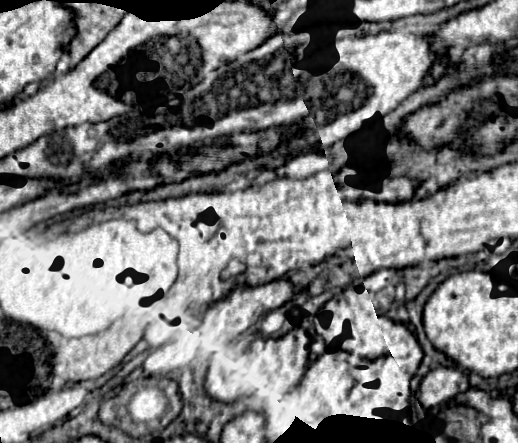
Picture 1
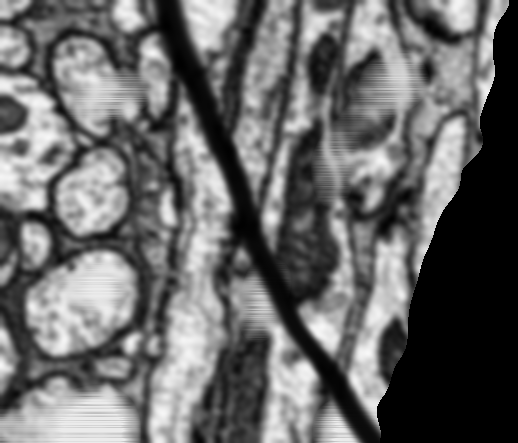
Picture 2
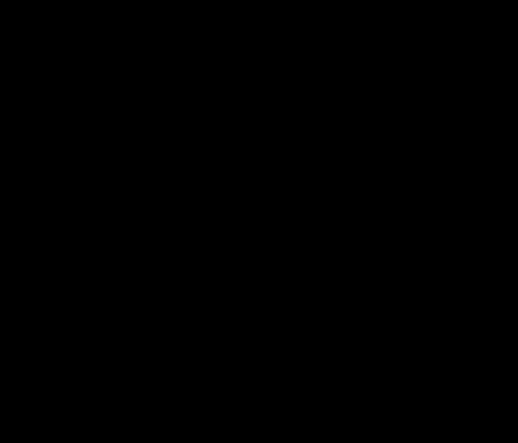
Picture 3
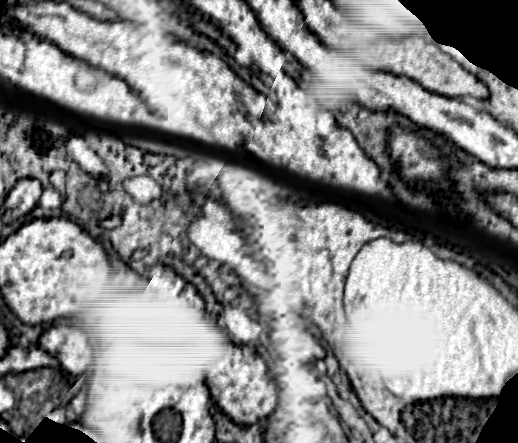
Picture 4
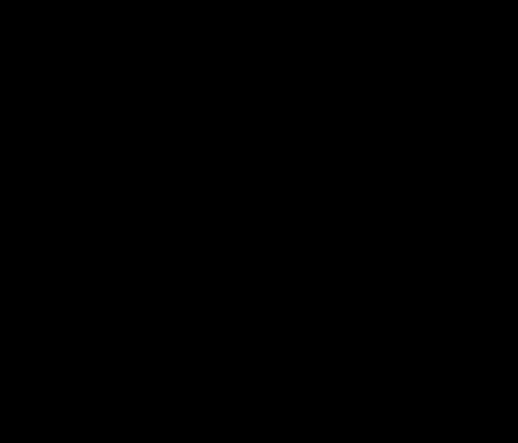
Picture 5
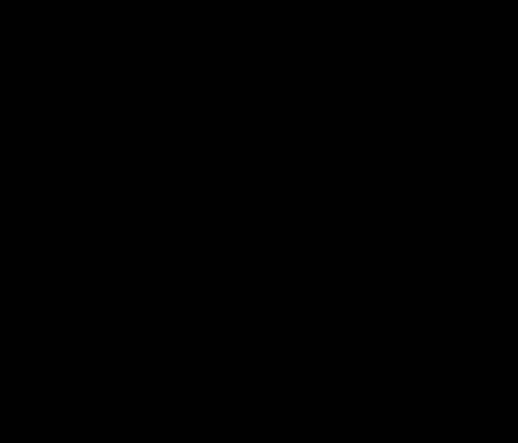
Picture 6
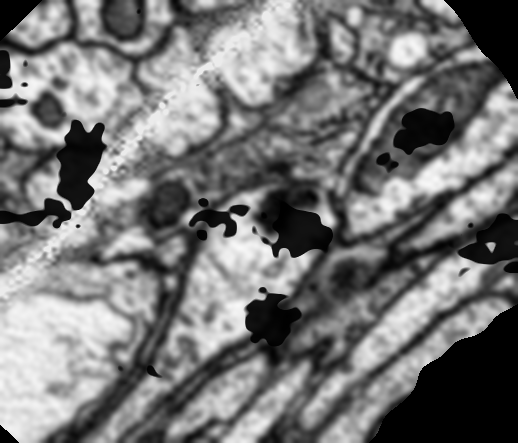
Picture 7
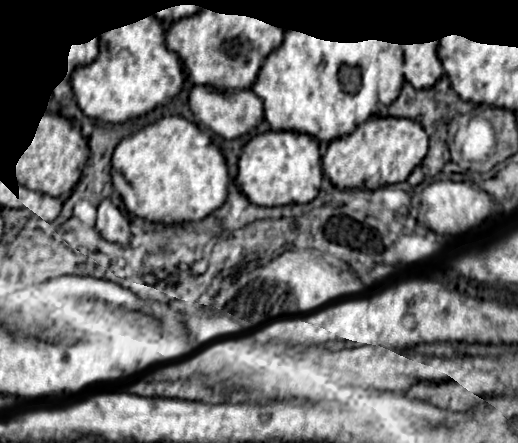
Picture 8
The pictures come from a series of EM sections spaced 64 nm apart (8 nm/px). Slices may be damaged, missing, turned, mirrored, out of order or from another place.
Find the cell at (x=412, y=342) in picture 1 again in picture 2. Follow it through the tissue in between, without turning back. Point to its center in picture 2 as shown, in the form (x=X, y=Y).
(x=91, y=198)

